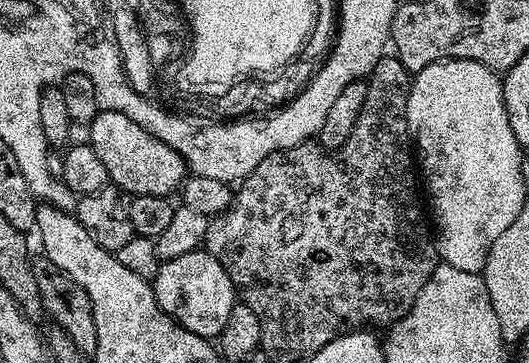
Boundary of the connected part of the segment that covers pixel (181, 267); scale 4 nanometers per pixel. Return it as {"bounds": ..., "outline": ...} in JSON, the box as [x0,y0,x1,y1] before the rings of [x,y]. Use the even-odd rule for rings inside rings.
{"bounds":[152,250,236,338],"outline":[[[205,250],[180,254],[180,258],[159,263],[152,287],[156,302],[177,324],[207,338],[216,338],[222,333],[236,303],[234,284],[224,266]]]}

